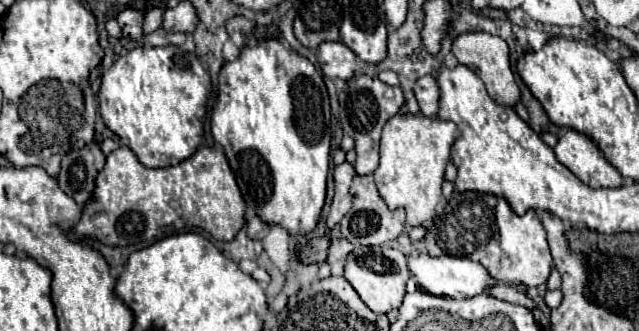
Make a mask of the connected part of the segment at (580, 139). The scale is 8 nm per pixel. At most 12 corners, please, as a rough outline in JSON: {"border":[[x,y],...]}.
{"border":[[568,129],[554,153],[582,183],[620,187],[622,175],[584,133]]}

